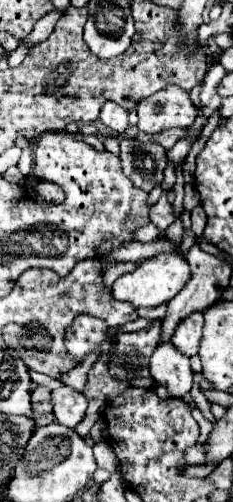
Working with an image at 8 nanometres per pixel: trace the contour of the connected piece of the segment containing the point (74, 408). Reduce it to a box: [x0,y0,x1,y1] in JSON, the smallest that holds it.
[52,385,88,429]

